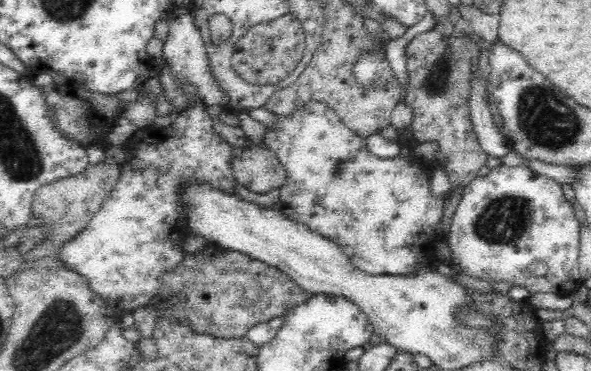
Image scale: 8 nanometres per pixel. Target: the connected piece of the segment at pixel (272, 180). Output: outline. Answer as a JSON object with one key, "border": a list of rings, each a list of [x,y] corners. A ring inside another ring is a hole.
{"border":[[[248,137],[242,146],[230,146],[234,178],[249,191],[266,195],[280,189],[287,173],[279,158],[263,143],[255,144]]]}

